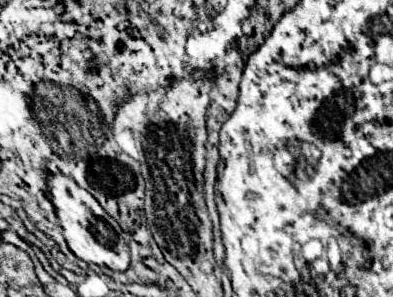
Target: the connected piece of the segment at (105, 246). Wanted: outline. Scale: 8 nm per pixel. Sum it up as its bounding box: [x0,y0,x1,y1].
[47,173,131,271]

